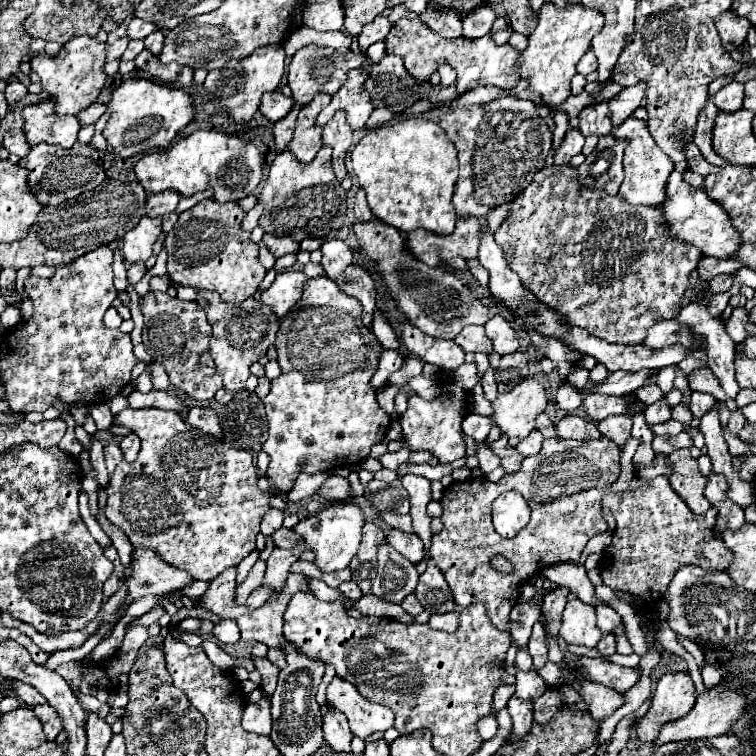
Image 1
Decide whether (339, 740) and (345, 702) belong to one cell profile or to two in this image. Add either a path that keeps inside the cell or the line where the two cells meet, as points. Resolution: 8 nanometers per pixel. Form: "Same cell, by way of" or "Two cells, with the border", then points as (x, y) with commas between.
Two cells, with the border (328, 704), (335, 706), (346, 716), (353, 735)

